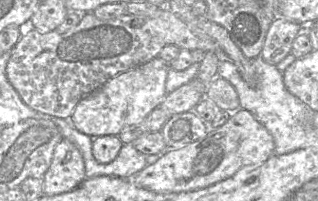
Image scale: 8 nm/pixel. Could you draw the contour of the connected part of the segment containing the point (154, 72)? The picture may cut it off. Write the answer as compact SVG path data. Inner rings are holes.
M156 57L110 79L101 88L79 101L69 119L71 124L92 138L119 135L125 127L140 123L160 106L167 95L168 69L169 65Z

